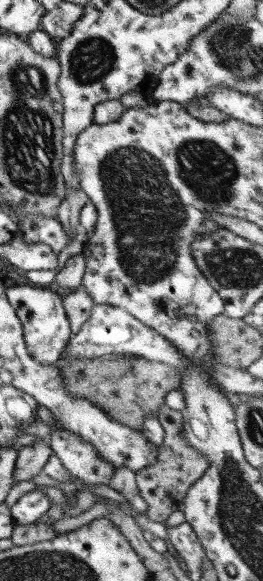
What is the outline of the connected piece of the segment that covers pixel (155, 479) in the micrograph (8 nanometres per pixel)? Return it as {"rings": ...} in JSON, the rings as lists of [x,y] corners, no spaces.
{"rings":[[[162,405],[156,413],[156,419],[164,431],[162,443],[157,451],[157,461],[153,465],[147,465],[144,469],[136,471],[134,480],[138,494],[147,504],[144,516],[151,521],[164,524],[170,513],[181,508],[188,487],[203,475],[208,465],[197,451],[187,447],[188,443],[180,436],[183,423],[182,410],[177,411]]]}

